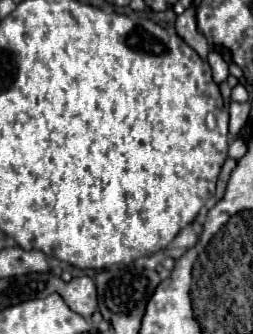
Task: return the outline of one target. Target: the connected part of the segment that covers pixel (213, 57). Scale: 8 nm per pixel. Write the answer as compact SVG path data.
M210 51L210 53L208 53L208 63L210 63L210 67L212 67L214 81L216 81L216 83L222 83L222 81L228 77L228 65L226 65L224 59L220 57L220 53Z

